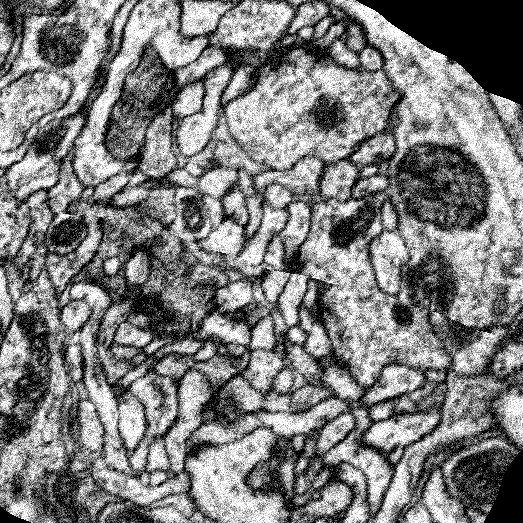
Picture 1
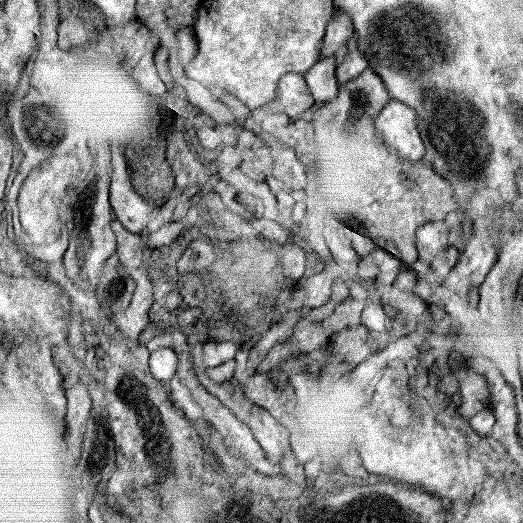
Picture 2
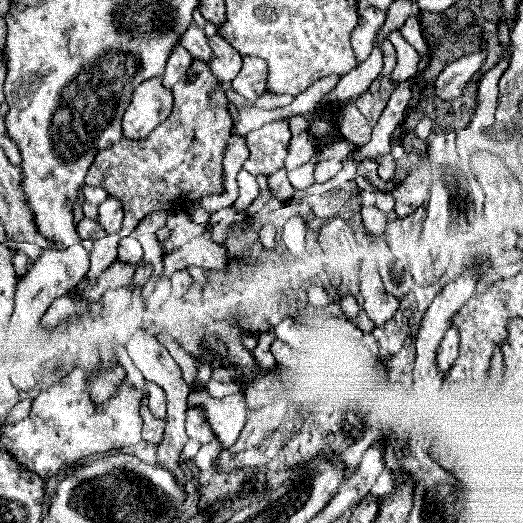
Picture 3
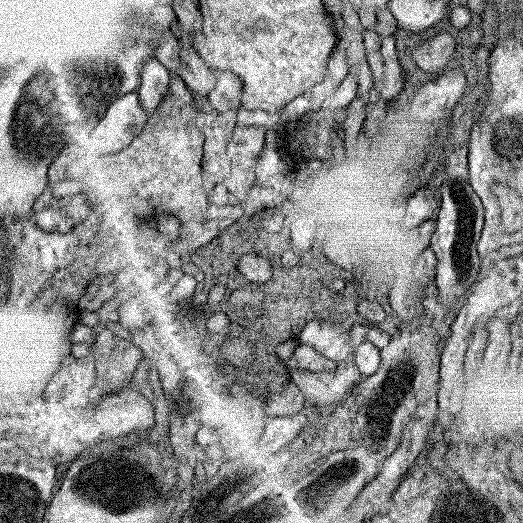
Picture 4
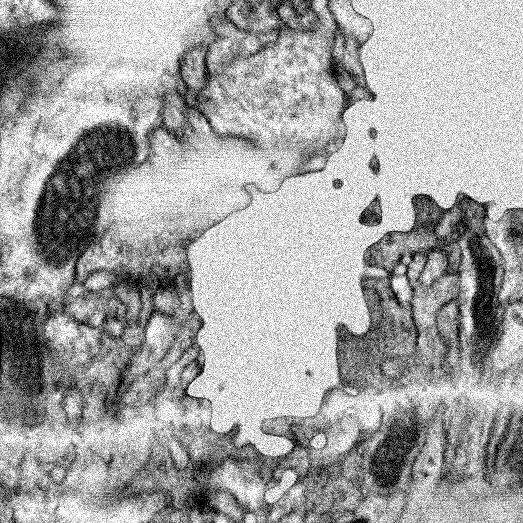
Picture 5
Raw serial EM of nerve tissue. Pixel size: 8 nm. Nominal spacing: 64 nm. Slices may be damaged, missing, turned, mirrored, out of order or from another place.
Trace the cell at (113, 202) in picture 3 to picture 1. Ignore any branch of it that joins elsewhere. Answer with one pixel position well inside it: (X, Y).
(401, 381)

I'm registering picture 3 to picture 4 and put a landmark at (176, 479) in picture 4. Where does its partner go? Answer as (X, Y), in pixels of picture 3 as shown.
(165, 496)

